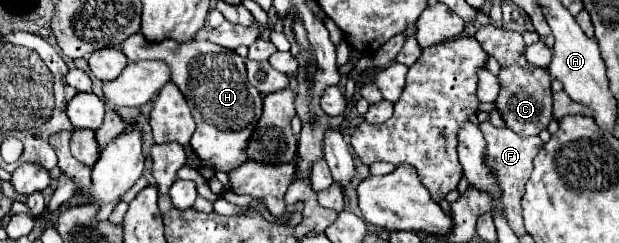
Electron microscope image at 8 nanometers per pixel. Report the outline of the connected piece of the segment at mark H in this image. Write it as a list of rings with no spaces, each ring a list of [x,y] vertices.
[[[133,34],[121,44],[121,50],[131,62],[163,60],[171,70],[171,82],[177,84],[185,100],[189,100],[197,130],[191,138],[191,148],[203,162],[211,162],[215,172],[231,172],[249,160],[247,142],[261,118],[263,98],[255,86],[249,84],[245,60],[223,46],[209,40],[161,40],[147,42],[143,34]]]

